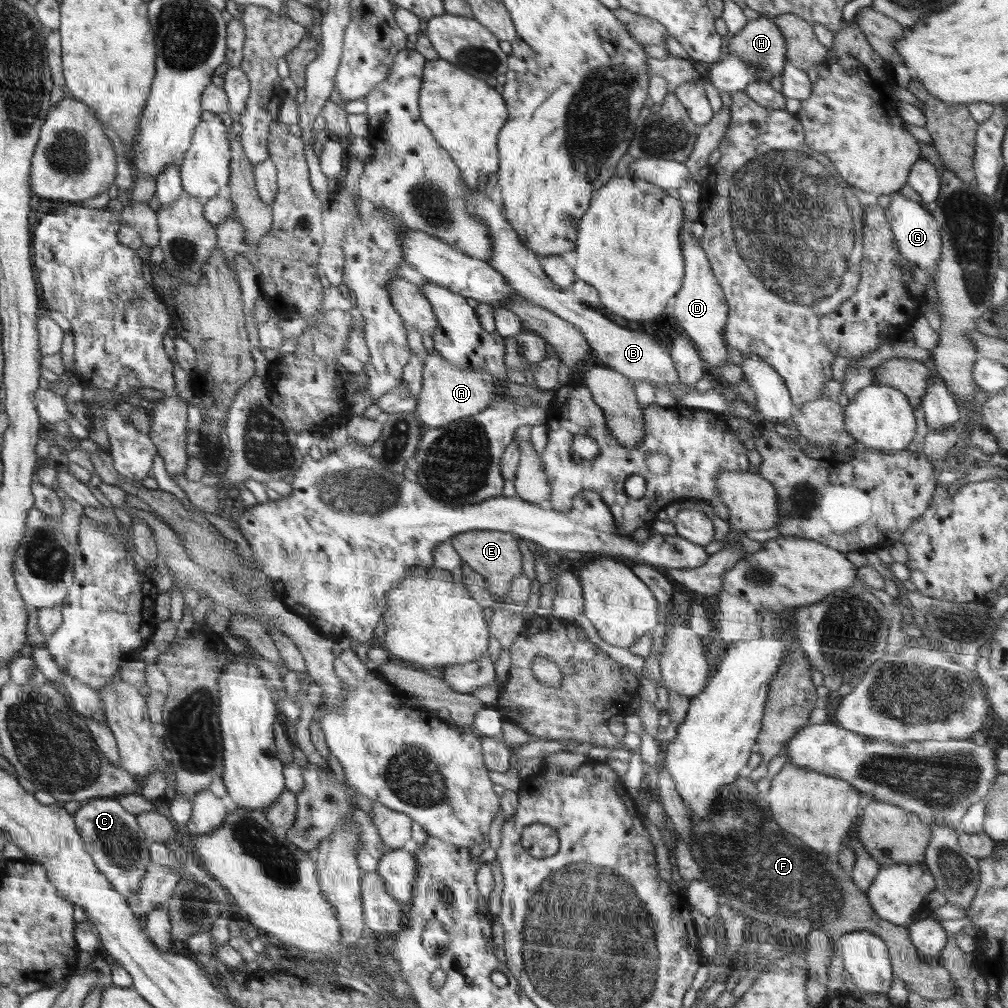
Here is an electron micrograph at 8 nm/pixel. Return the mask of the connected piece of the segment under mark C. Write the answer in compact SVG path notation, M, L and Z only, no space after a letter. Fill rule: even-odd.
M97 798L95 801L83 803L74 813L74 817L86 850L98 869L107 875L111 885L124 897L137 894L142 877L152 860L148 850L145 855L140 854L140 846L144 844L143 829L138 828L139 822L136 822L135 815L124 810L118 798Z

